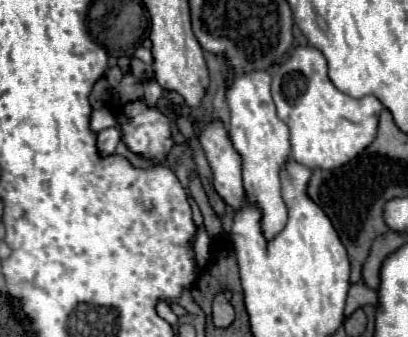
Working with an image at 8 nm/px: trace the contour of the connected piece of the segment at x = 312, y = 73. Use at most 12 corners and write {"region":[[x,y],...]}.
{"region":[[295,47],[273,75],[291,157],[341,167],[377,135],[381,101],[353,99],[323,53]]}

